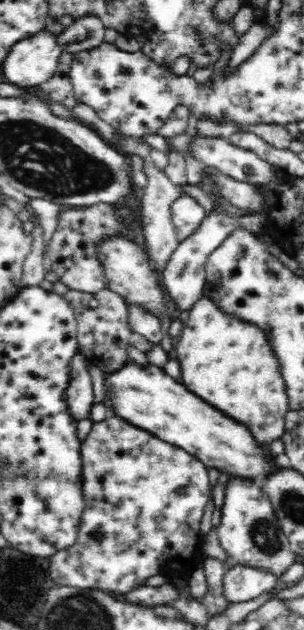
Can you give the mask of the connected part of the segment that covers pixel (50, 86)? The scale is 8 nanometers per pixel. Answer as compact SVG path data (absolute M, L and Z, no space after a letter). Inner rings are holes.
M64 52L61 56L60 64L57 71L55 71L55 74L45 82L42 82L39 88L51 99L54 99L55 101L58 101L72 109L73 106L75 106L75 102L78 100L75 96L70 76L68 75L71 60L72 55Z

